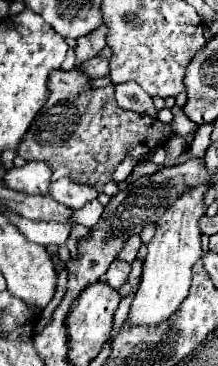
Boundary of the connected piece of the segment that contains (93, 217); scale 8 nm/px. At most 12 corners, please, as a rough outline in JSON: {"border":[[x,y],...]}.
{"border":[[94,201],[74,211],[74,223],[94,227],[102,205]]}

